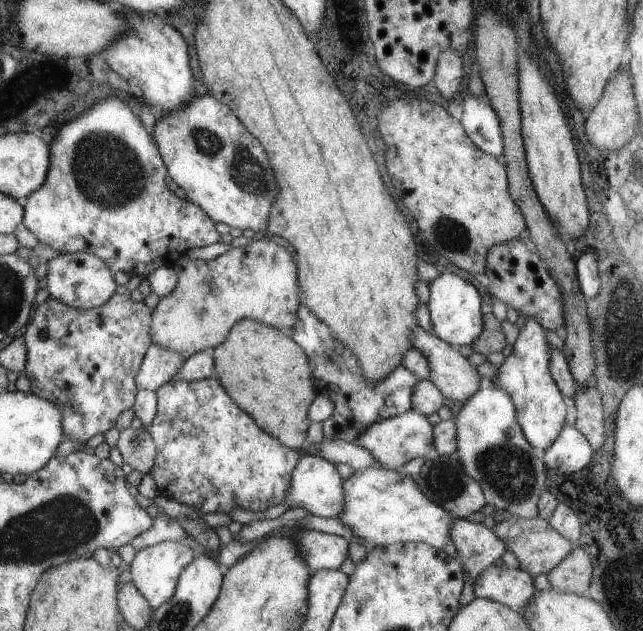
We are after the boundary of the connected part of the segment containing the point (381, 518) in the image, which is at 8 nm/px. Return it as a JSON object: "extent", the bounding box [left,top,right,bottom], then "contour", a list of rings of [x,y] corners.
{"extent":[338,466,455,549],"contour":[[[383,466],[356,470],[342,480],[344,507],[338,514],[339,522],[362,540],[363,545],[374,547],[393,543],[425,543],[441,549],[450,542],[450,524],[455,518],[439,505],[423,496],[415,481],[400,470]]]}

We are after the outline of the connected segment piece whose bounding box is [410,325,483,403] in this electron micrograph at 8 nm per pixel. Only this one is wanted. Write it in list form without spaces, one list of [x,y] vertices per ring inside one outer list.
[[[417,325],[410,330],[410,341],[413,348],[421,351],[421,354],[426,358],[429,369],[428,379],[445,398],[463,403],[483,385],[474,367],[469,365],[467,359],[459,353],[457,348],[447,344],[438,336],[430,334]]]

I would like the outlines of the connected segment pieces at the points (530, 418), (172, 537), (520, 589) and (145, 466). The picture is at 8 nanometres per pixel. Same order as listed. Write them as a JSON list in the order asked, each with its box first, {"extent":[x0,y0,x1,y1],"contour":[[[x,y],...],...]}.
[{"extent":[488,317,565,452],"contour":[[[527,317],[515,342],[506,351],[504,361],[496,368],[495,376],[488,383],[502,389],[512,398],[523,436],[526,436],[532,447],[541,452],[558,438],[557,434],[561,434],[561,426],[565,420],[562,394],[559,394],[560,390],[555,386],[549,362],[550,350],[547,350],[545,330],[534,318]]]},{"extent":[129,513,189,551],"contour":[[[160,513],[153,519],[152,526],[146,531],[134,536],[129,544],[138,551],[159,541],[180,542],[185,537],[189,536],[183,530],[182,526],[179,526],[177,520]]]},{"extent":[472,563,535,614],"contour":[[[500,563],[484,568],[474,578],[472,586],[476,597],[493,599],[520,614],[535,592],[530,574],[519,568],[507,569]]]},{"extent":[115,427,156,475],"contour":[[[128,427],[120,431],[115,447],[123,462],[132,470],[142,475],[150,472],[156,456],[156,446],[147,430]]]}]

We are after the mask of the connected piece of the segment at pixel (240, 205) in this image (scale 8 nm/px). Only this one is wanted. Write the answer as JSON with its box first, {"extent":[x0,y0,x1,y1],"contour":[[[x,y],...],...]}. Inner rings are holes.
{"extent":[152,96,277,233],"contour":[[[196,96],[184,107],[179,107],[156,119],[152,135],[155,144],[158,144],[159,152],[162,152],[168,176],[184,190],[186,199],[198,204],[212,221],[223,222],[230,228],[241,230],[249,228],[254,233],[266,229],[270,214],[269,206],[277,194],[275,176],[267,164],[267,156],[263,154],[261,144],[249,132],[245,132],[243,124],[233,116],[228,106],[219,104],[211,96],[199,96],[199,98]]]}

